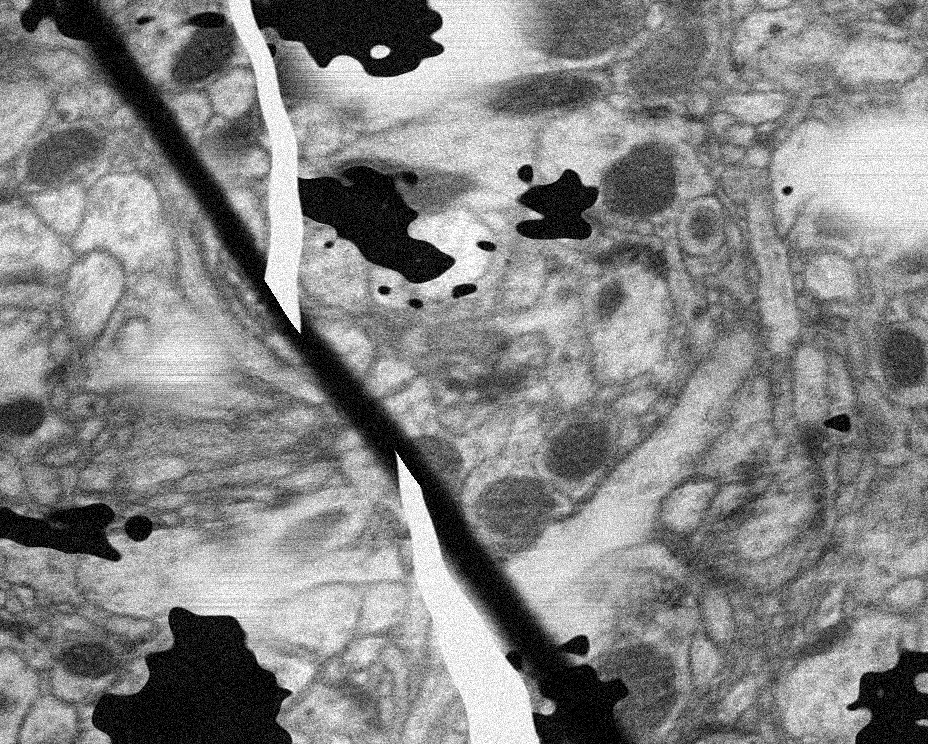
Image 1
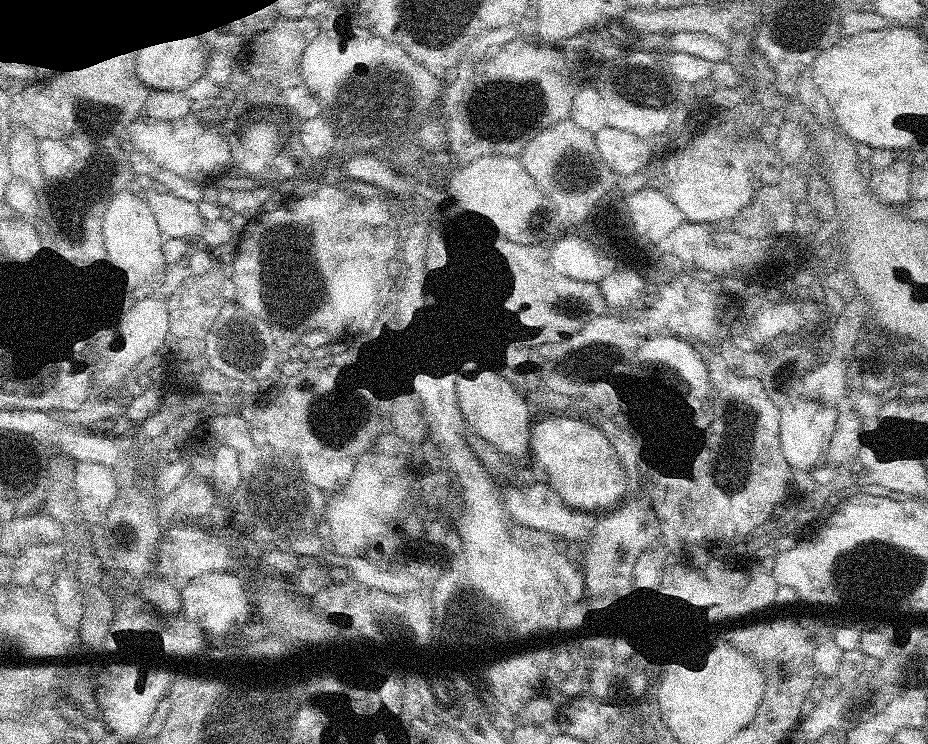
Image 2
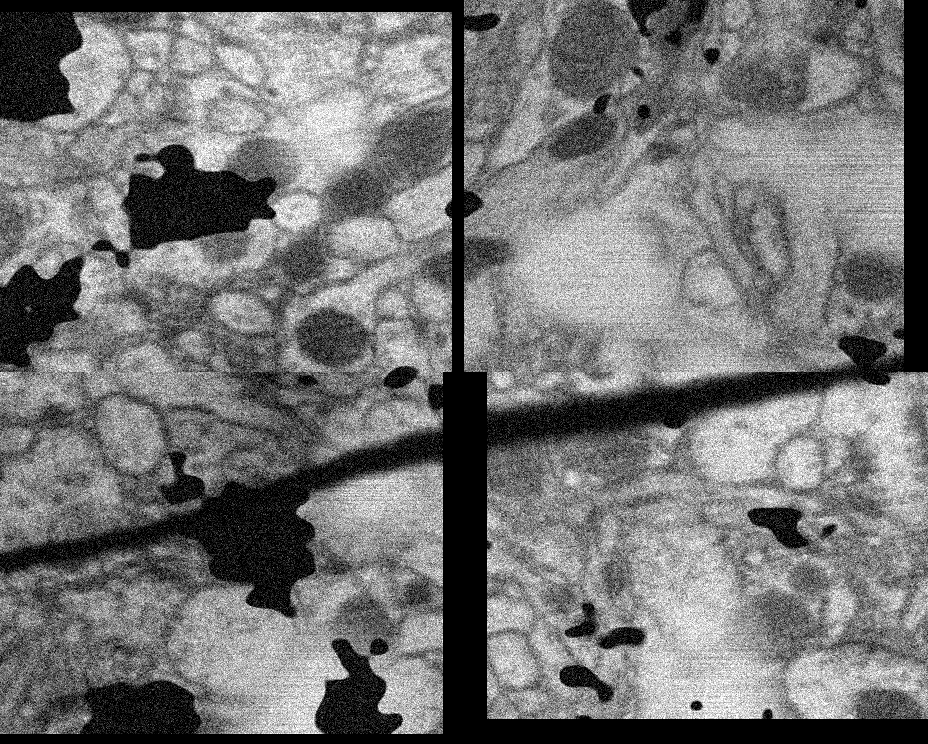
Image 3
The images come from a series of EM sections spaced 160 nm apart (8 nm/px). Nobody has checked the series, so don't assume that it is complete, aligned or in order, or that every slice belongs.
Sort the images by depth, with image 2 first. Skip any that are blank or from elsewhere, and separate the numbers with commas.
2, 1, 3

